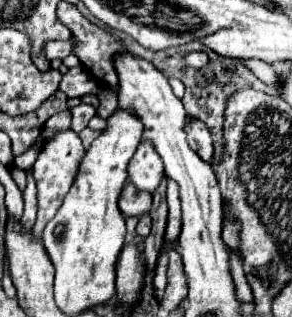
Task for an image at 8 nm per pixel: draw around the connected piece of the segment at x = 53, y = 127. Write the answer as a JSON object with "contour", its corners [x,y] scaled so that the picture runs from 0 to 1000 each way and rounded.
{"contour":[[[226,344],[226,350],[205,350],[205,356],[178,363],[178,369],[158,382],[151,438],[171,438],[171,432],[178,432],[192,413],[240,401],[240,388],[247,388],[247,356],[240,356],[240,344]]]}

